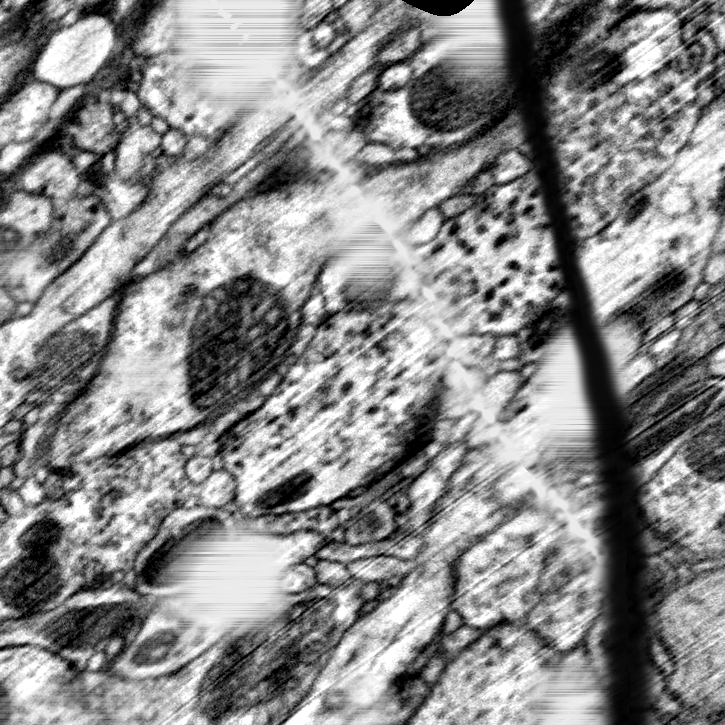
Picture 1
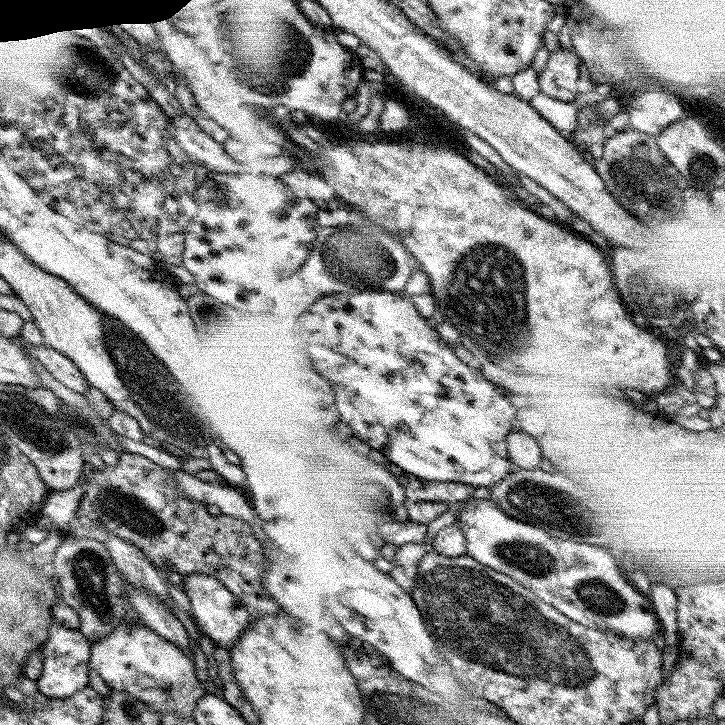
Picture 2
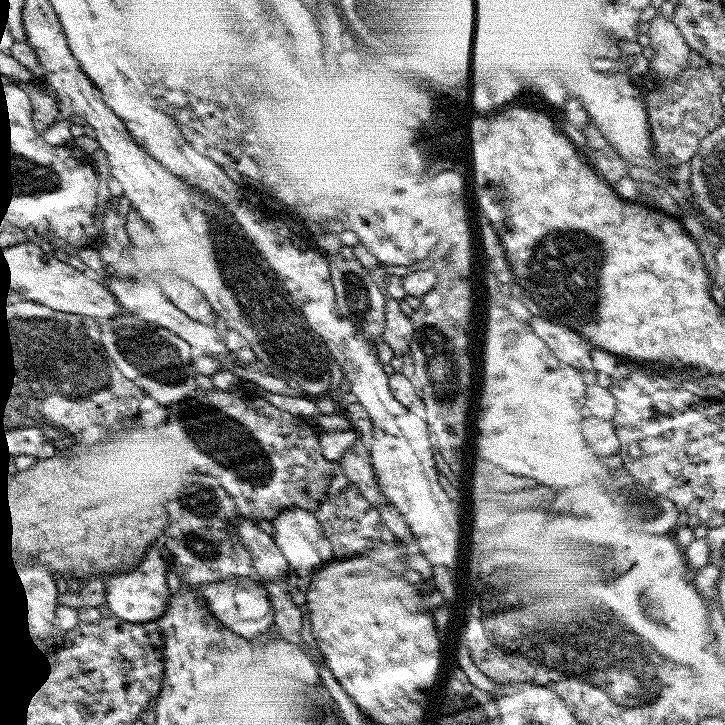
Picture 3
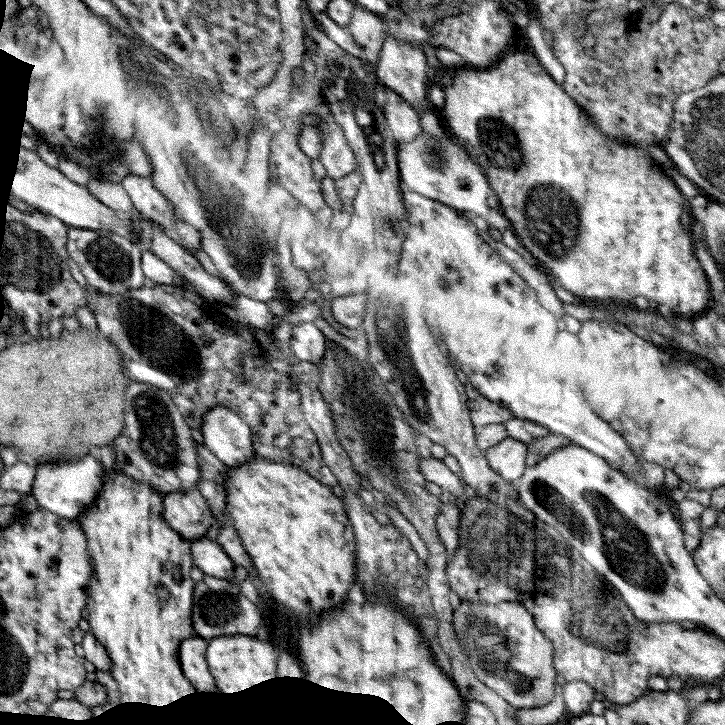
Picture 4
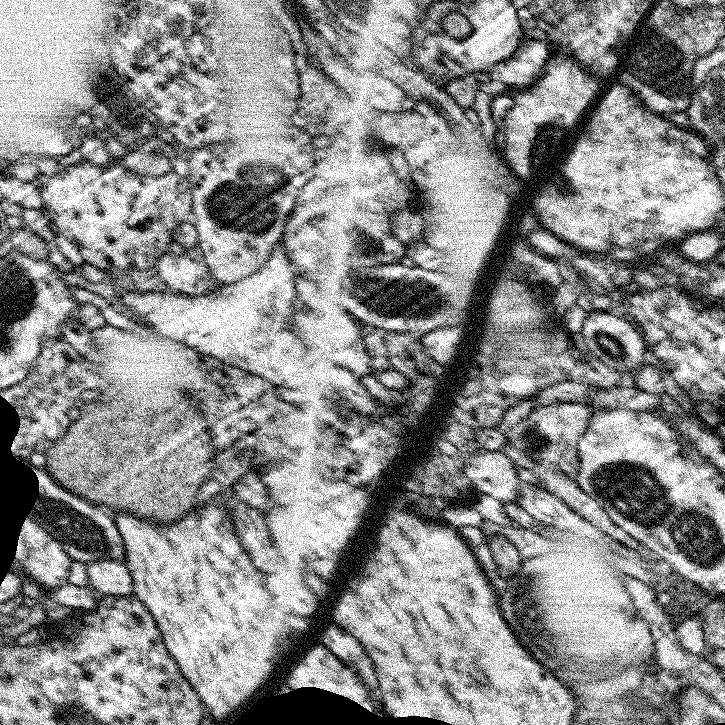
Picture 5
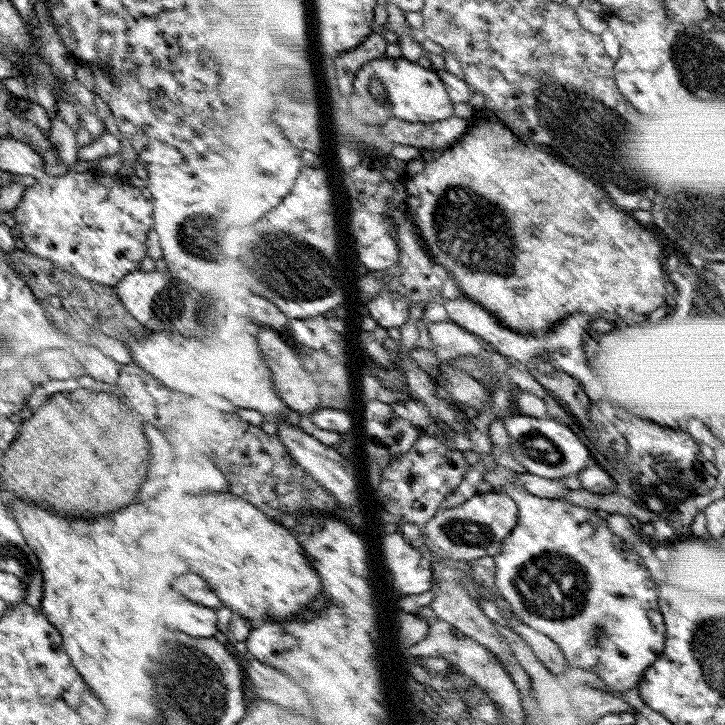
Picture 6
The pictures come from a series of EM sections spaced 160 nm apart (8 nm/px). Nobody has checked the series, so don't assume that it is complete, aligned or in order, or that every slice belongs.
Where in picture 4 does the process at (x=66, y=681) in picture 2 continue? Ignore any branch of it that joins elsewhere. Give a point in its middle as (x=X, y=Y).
(x=68, y=490)

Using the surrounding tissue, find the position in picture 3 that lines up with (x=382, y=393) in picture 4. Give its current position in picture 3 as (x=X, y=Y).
(x=444, y=471)

